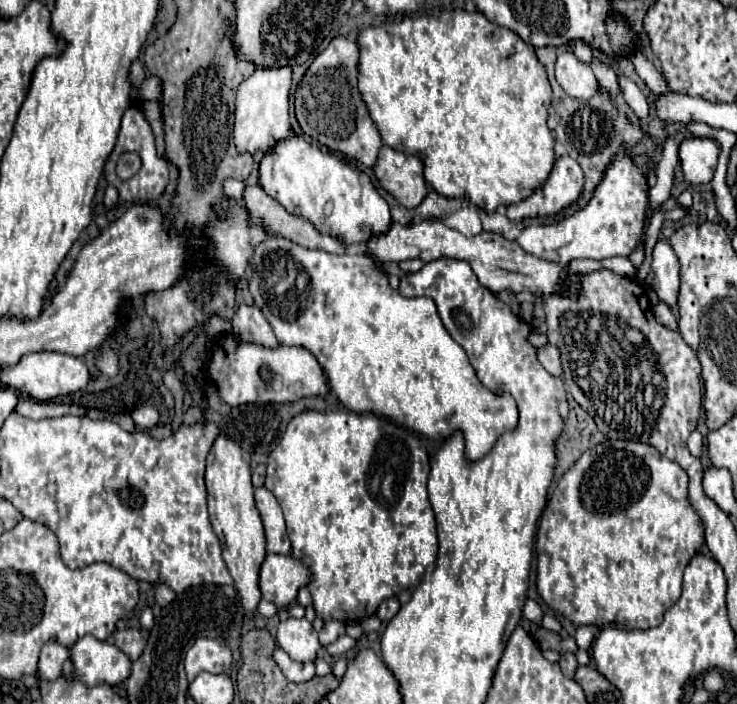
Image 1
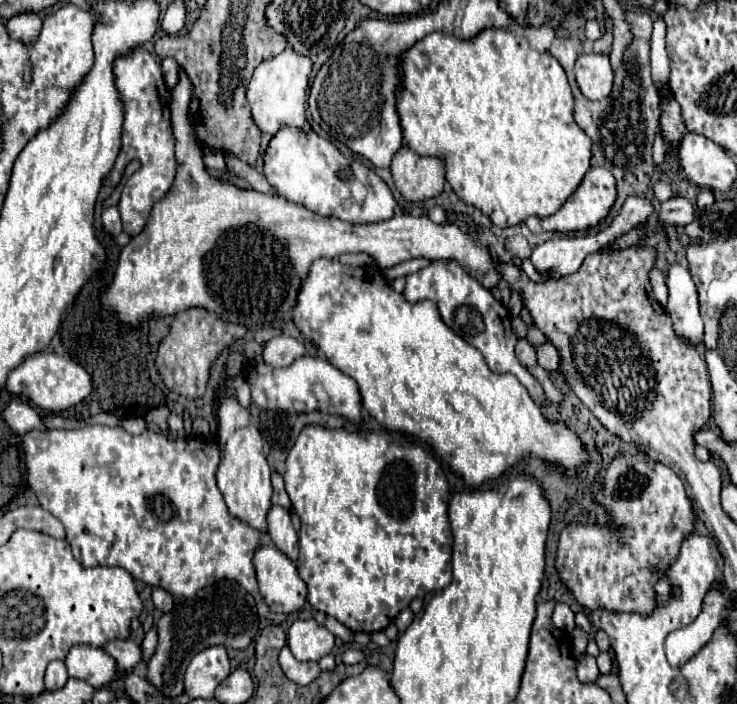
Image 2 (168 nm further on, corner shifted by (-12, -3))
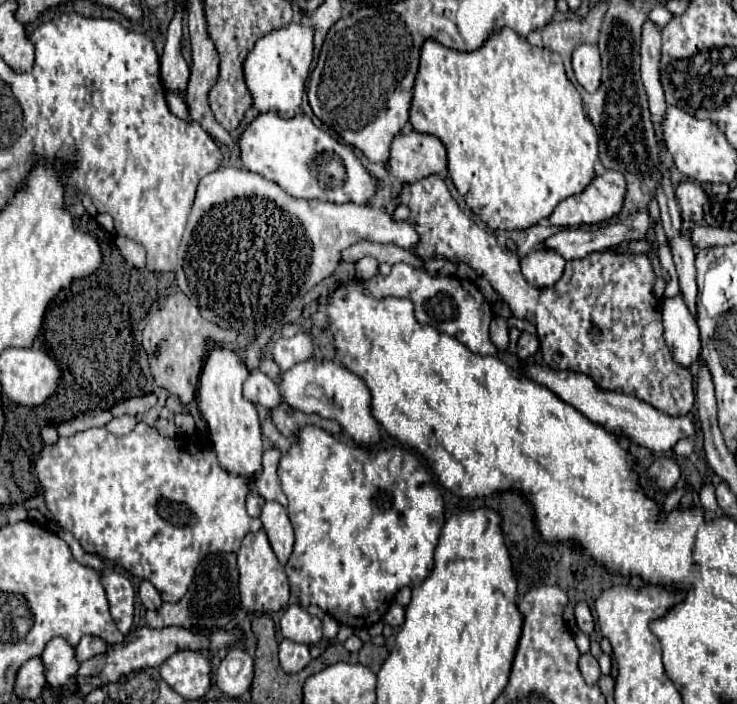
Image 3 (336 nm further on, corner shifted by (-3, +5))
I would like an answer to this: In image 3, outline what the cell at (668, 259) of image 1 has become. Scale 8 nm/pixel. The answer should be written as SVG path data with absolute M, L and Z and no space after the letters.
M681 292L673 298L663 298L663 326L665 342L671 348L675 362L691 366L699 356L699 326Z

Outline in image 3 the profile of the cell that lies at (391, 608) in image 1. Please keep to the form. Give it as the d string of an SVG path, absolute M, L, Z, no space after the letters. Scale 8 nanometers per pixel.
M391 604L391 608L383 616L383 622L389 624L391 628L399 628L403 624L403 620L405 620L405 608L399 604Z

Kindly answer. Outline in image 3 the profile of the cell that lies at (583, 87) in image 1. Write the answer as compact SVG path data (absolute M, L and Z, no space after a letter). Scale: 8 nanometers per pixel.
M579 44L573 52L571 64L577 82L593 94L601 84L601 56L597 44Z

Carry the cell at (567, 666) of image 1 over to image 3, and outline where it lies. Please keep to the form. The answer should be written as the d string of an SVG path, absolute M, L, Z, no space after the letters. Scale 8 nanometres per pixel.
M581 654L581 658L579 658L579 670L581 670L581 676L585 678L587 684L597 684L601 672L599 672L597 660L591 654Z

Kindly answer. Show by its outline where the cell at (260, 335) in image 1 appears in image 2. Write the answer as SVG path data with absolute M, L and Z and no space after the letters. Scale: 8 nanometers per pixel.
M278 336L272 338L264 346L264 360L272 364L274 368L286 368L300 356L306 356L306 346L290 336Z

